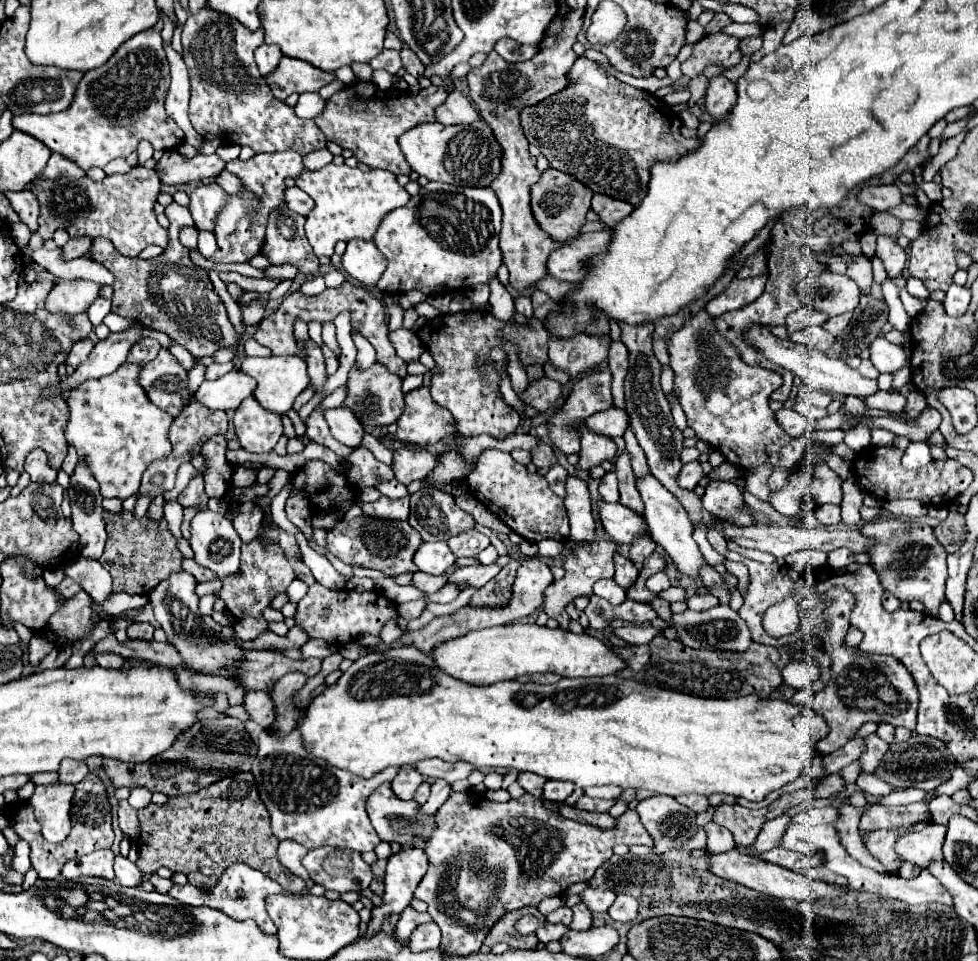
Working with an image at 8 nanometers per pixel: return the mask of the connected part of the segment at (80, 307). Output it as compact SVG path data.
M57 280L47 296L47 310L61 314L81 314L99 294L99 284L89 280Z

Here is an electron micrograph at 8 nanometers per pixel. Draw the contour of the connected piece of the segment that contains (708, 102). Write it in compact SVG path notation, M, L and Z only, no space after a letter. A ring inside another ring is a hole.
M715 76L709 80L707 96L705 96L705 112L713 116L713 122L725 120L731 108L737 102L737 88L723 76Z

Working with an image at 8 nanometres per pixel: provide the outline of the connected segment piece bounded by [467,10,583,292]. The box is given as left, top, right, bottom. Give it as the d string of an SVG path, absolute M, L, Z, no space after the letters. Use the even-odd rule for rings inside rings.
M572 10L569 16L564 18L561 32L555 34L555 46L541 46L541 50L531 60L517 62L517 64L505 62L493 50L479 68L473 68L467 74L467 82L471 90L469 96L475 102L481 118L487 120L497 142L503 148L503 160L501 160L503 168L501 168L501 174L491 184L491 188L495 190L503 208L499 250L503 254L503 264L509 270L509 284L519 292L547 276L547 254L563 246L563 242L557 242L547 232L543 232L531 214L531 206L529 206L531 186L541 178L541 172L531 162L531 156L527 150L529 142L523 136L523 130L519 124L519 112L525 106L539 104L551 94L557 94L559 90L565 90L569 86L567 72L571 70L575 62L575 52L572 47L582 24L583 12Z

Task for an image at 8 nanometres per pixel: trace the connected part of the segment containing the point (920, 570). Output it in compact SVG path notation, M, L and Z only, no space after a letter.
M879 520L869 522L861 528L865 536L877 540L877 544L869 550L871 566L881 578L883 590L897 596L901 602L919 600L925 604L925 612L931 618L939 618L939 606L945 602L945 582L947 582L947 552L937 542L933 528L911 520Z

